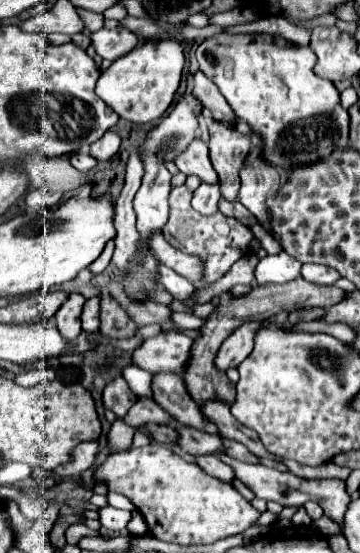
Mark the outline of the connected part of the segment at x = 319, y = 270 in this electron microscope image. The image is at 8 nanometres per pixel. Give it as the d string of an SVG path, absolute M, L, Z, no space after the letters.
M304 265L302 267L302 277L310 283L318 283L318 285L334 285L340 275L338 271L326 267L326 265Z

